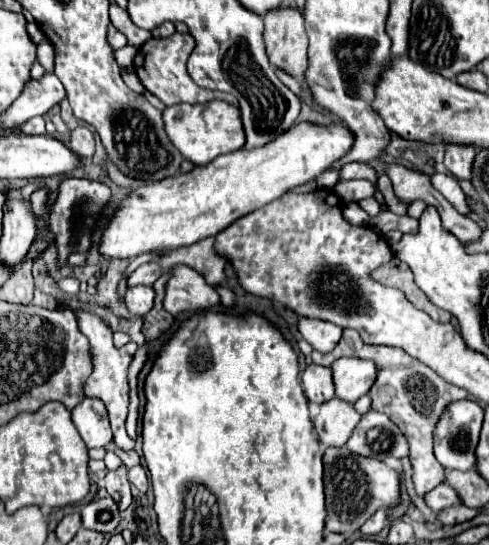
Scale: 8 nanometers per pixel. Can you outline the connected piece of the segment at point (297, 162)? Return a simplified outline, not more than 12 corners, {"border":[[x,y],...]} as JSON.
{"border":[[299,122],[131,192],[99,252],[189,246],[315,180],[355,144]]}

